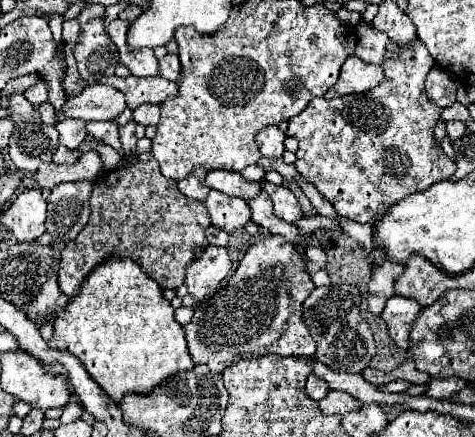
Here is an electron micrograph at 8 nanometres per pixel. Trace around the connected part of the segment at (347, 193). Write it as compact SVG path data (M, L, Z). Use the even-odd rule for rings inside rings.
M418 39L410 49L398 49L396 59L382 63L384 79L374 89L330 101L316 97L300 115L290 119L286 135L300 141L294 167L334 205L340 217L372 223L390 205L452 177L456 163L440 149L432 133L442 109L424 93L424 81L432 65L434 59ZM408 137L416 137L416 155L402 153L406 147L400 145Z

